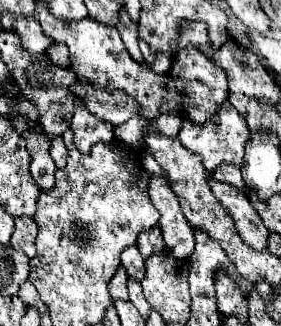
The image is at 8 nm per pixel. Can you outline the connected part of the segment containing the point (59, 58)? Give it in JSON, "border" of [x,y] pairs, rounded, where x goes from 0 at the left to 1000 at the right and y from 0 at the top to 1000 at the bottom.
{"border":[[[185,135],[164,166],[171,166],[178,190],[192,190],[192,202],[249,209],[249,166],[242,166],[235,141],[221,141],[221,135]]]}

